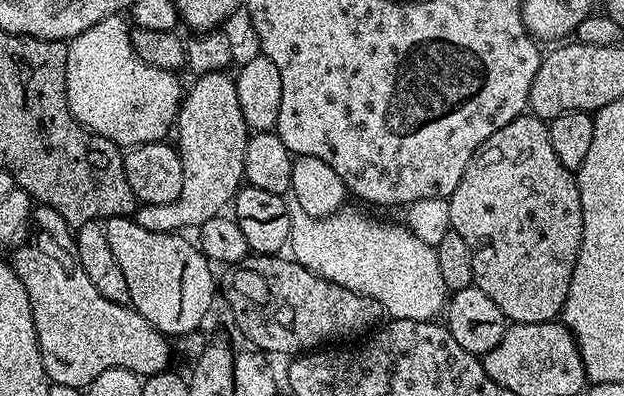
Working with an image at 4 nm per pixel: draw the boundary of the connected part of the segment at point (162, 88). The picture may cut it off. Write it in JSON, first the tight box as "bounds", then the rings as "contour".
{"bounds":[72,16,184,147],"contour":[[[121,16],[104,18],[88,27],[72,41],[72,108],[74,118],[81,125],[99,133],[119,147],[147,145],[153,141],[166,141],[178,120],[178,106],[184,96],[184,85],[178,82],[177,72],[169,73],[152,67],[136,55],[130,42],[130,29]]]}

